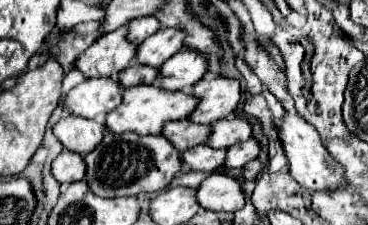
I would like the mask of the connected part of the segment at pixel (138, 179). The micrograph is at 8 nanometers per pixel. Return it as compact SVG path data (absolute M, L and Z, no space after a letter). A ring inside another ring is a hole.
M105 130L101 144L85 156L85 180L93 194L101 198L137 196L139 192L159 192L167 188L173 176L181 170L179 150L169 146L165 136L139 136L139 134L113 134Z

